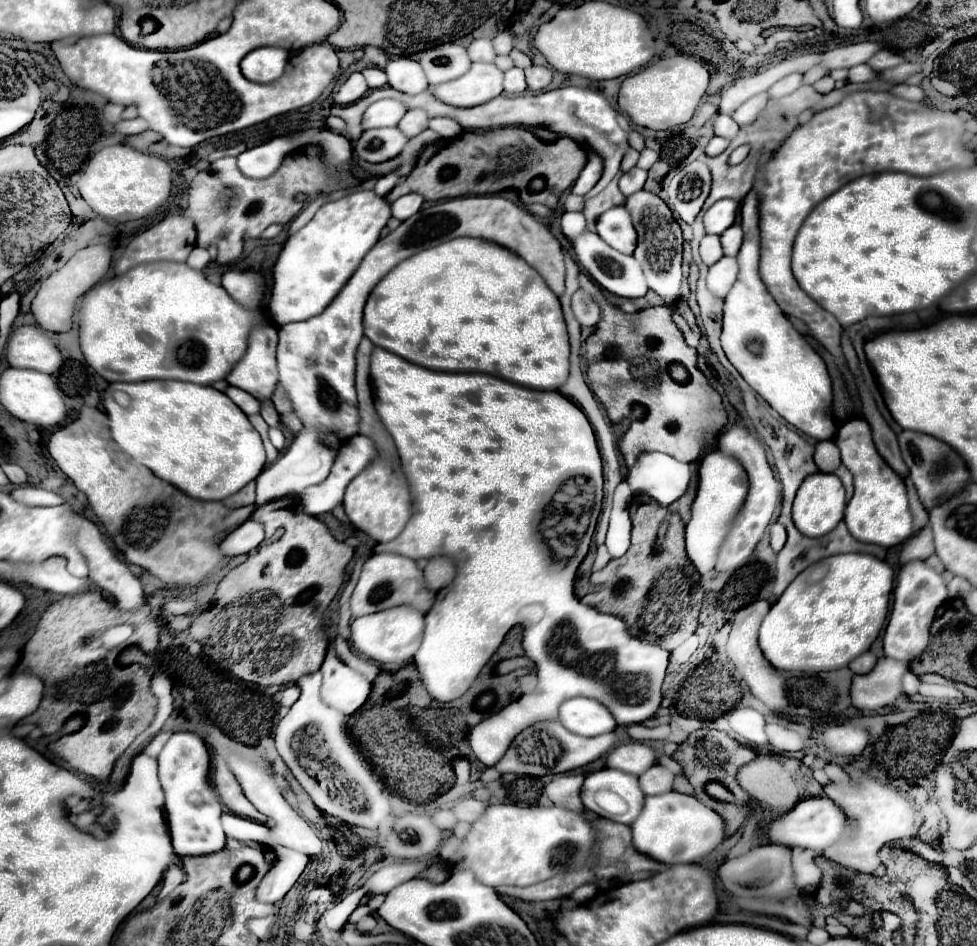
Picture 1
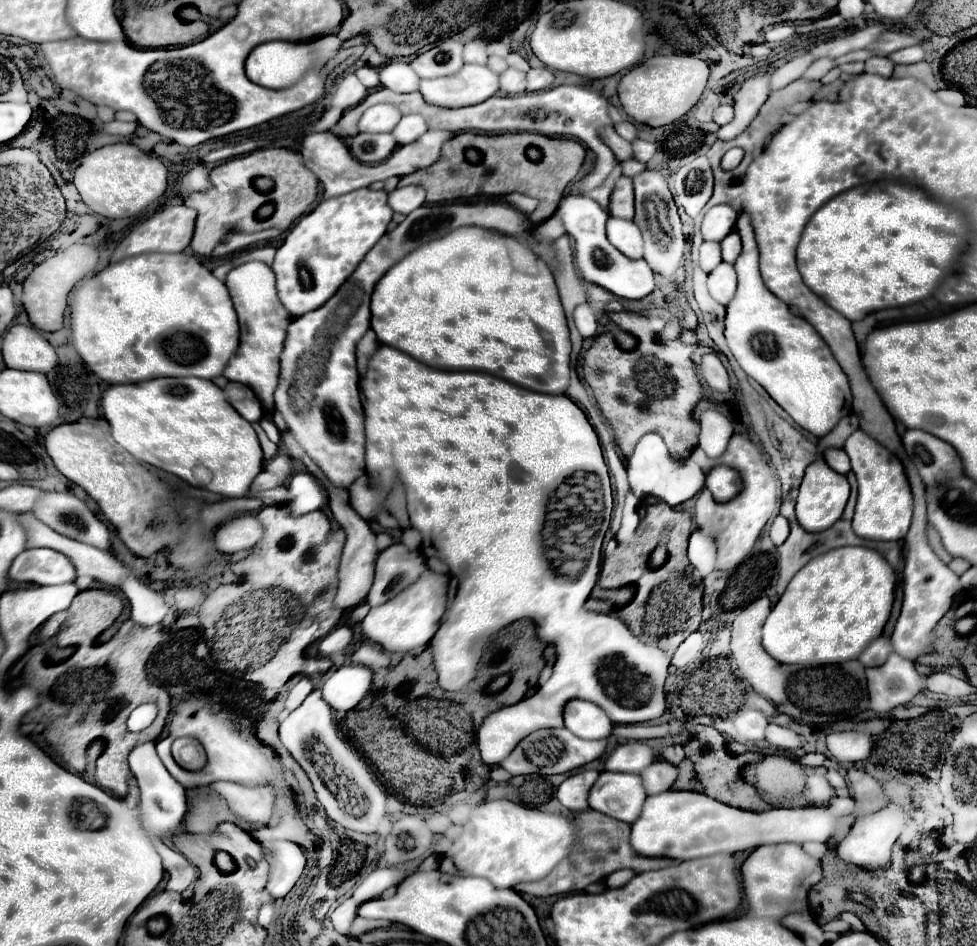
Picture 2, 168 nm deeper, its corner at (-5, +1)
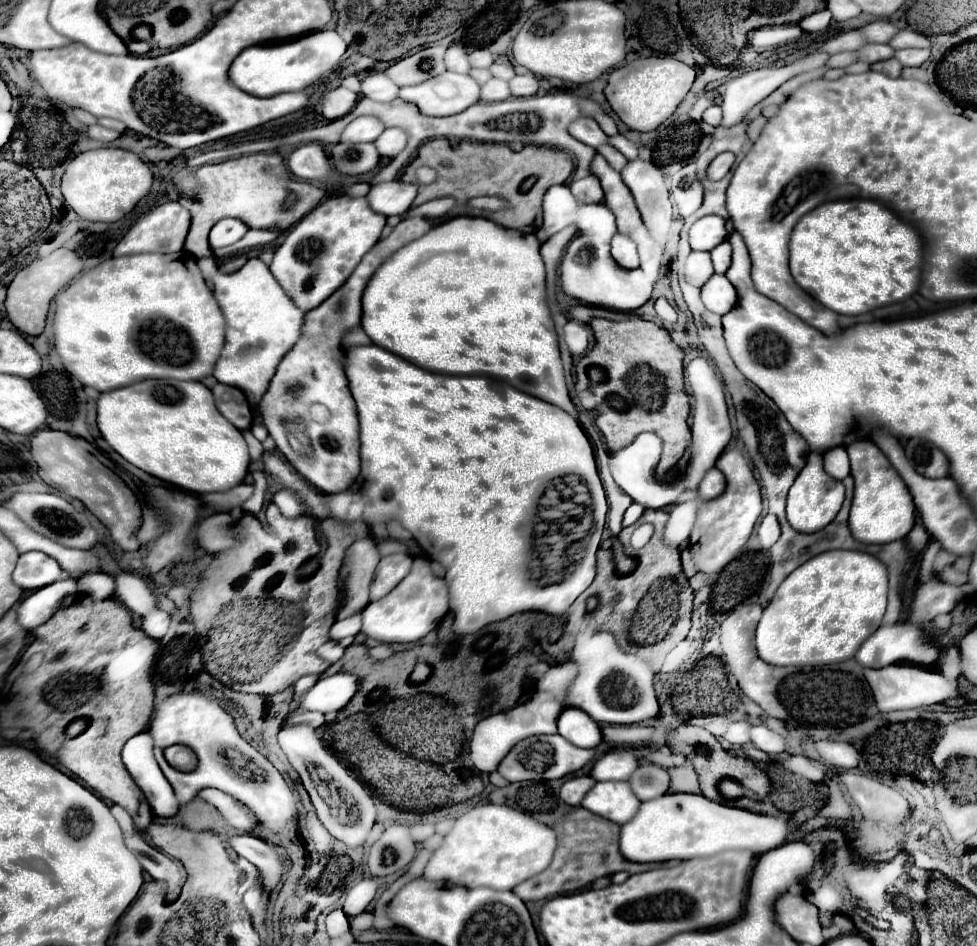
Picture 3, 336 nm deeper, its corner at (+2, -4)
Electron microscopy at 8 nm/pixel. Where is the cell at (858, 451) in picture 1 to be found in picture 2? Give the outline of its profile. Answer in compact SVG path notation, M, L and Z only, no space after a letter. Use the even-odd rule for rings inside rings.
M862 429L854 431L846 439L844 451L850 457L852 471L856 473L858 479L858 503L852 519L854 533L862 539L878 539L878 541L904 539L912 519L912 491L902 461L888 449L884 449L878 441L868 437Z

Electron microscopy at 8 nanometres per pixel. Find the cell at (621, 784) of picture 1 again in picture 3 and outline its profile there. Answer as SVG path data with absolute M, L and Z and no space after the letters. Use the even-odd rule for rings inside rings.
M597 782L581 802L589 812L617 822L619 826L637 814L639 804L629 782Z

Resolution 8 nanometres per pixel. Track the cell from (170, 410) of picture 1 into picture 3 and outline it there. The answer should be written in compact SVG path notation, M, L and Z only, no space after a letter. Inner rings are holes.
M145 380L133 386L103 392L97 400L97 426L105 442L127 462L191 494L225 492L243 482L249 468L249 452L241 432L215 408L211 390L201 382Z

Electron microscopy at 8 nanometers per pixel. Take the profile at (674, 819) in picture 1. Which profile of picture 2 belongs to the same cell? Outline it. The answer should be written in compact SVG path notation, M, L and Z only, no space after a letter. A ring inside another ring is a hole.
M670 789L646 799L638 821L632 823L630 845L642 857L670 857L686 861L716 853L752 851L772 843L828 843L836 837L836 825L838 819L828 811L828 807L768 809L754 813L724 805L704 793Z

